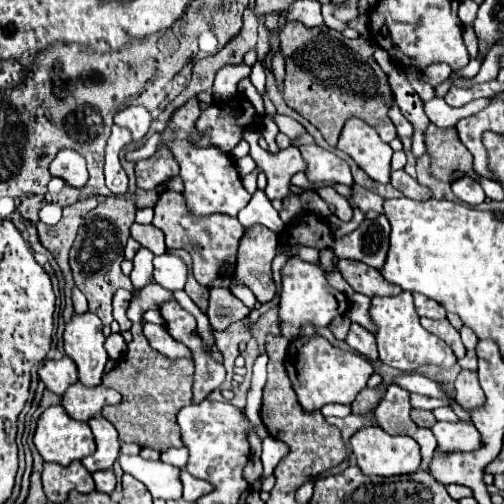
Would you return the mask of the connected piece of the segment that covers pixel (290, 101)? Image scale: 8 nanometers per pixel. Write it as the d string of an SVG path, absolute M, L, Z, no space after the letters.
M287 22L279 30L279 50L285 56L285 70L287 70L283 100L287 102L287 106L297 110L301 116L305 116L313 126L317 126L321 130L323 138L331 146L337 144L343 124L353 116L361 118L369 126L373 126L383 142L391 142L395 138L395 124L387 116L389 108L393 106L393 92L391 92L389 80L387 80L387 74L373 58L375 42L369 36L359 36L357 40L349 40L341 32L331 30L327 26L307 28L307 26L301 26L301 22Z

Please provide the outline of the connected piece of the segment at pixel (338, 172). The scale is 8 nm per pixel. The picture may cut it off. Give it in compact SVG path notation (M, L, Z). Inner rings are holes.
M299 146L299 150L307 164L305 176L309 182L321 186L333 186L333 184L353 186L349 164L343 158L319 146Z

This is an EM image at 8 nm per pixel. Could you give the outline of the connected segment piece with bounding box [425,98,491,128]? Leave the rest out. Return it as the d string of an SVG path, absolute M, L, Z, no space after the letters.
M433 98L425 104L425 112L435 126L449 128L449 126L455 126L461 118L467 118L467 116L481 112L489 102L491 102L491 98L479 98L479 100L473 100L465 106L461 106L461 108L453 108L453 106L445 104L443 98Z

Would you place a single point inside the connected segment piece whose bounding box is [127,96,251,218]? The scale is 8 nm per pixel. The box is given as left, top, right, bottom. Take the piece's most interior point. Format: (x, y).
(211, 183)

